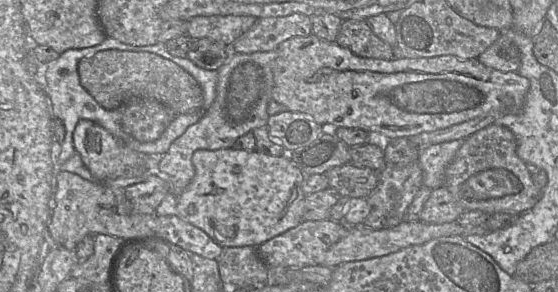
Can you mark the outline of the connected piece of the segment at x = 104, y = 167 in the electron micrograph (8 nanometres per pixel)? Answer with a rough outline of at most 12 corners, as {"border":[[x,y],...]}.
{"border":[[77,123],[73,145],[98,179],[156,175],[160,156],[99,124]]}

